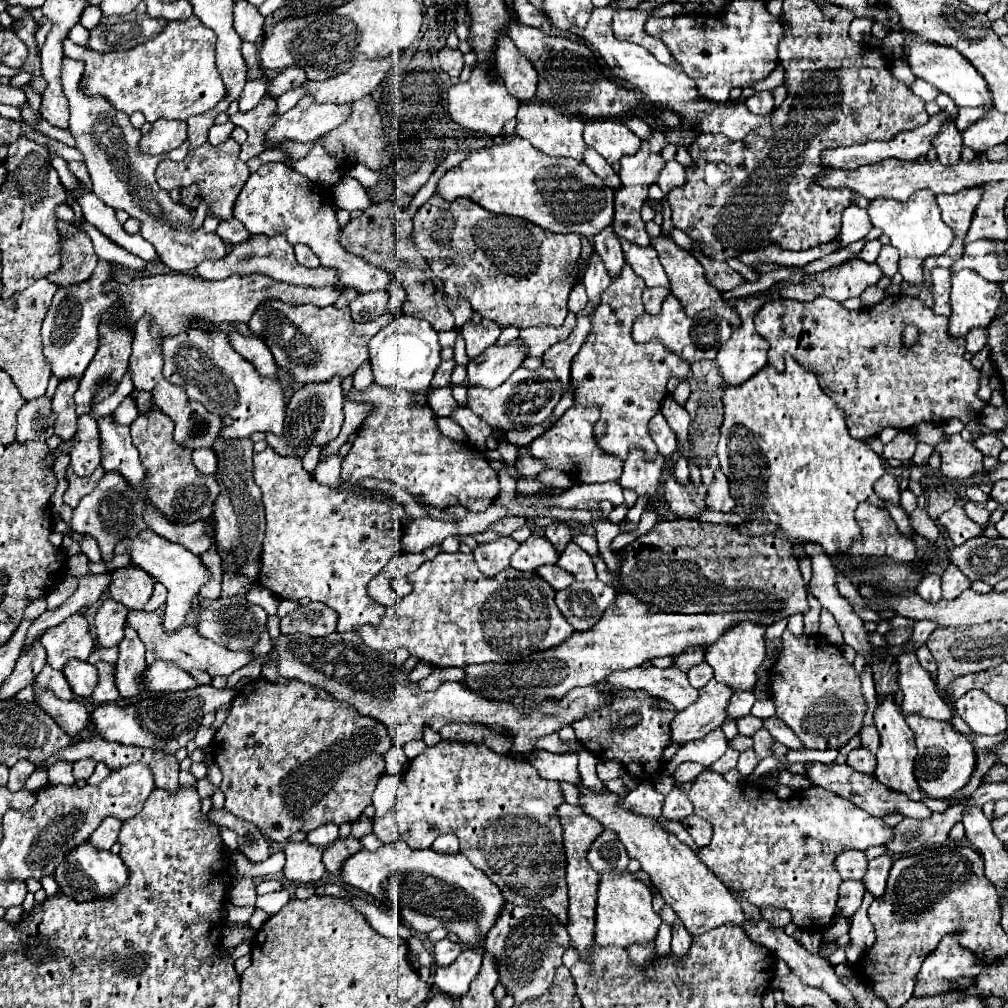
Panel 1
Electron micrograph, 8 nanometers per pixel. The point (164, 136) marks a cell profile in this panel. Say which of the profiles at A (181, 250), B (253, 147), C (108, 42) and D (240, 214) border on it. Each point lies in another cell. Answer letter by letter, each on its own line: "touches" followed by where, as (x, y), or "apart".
A: touches (155, 155)
B: apart
C: apart
D: apart

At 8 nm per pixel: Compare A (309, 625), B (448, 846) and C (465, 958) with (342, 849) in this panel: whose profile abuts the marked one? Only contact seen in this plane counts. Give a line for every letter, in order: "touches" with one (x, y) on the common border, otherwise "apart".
A: apart
B: apart
C: apart

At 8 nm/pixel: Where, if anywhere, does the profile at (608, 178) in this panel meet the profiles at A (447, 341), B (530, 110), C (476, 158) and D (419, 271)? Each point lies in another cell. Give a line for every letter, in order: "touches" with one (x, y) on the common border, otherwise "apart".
A: apart
B: touches (584, 155)
C: touches (599, 177)
D: apart

